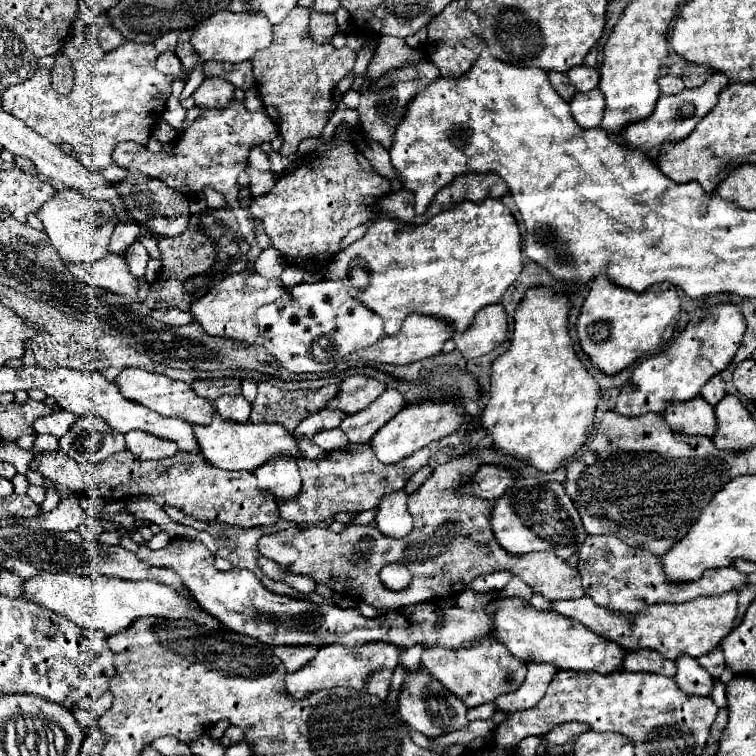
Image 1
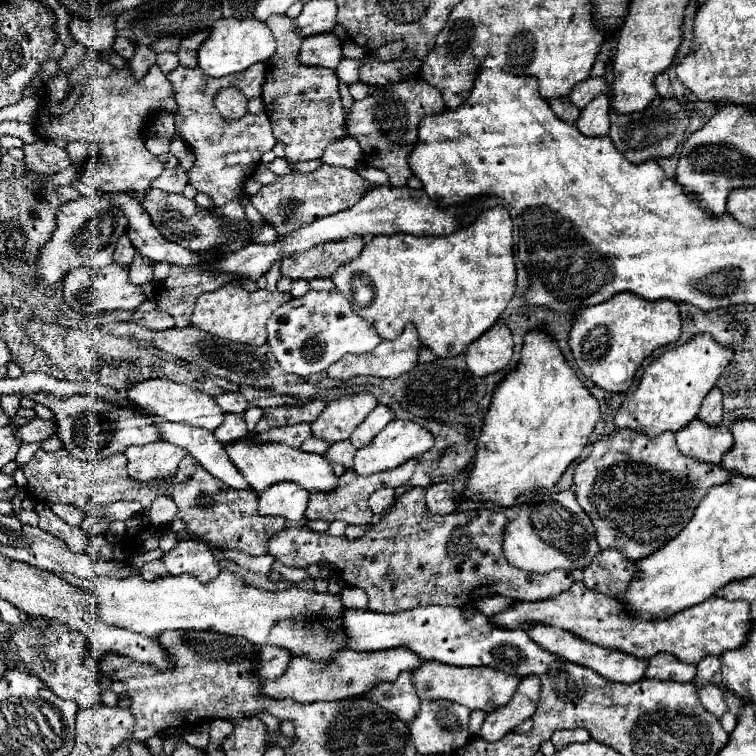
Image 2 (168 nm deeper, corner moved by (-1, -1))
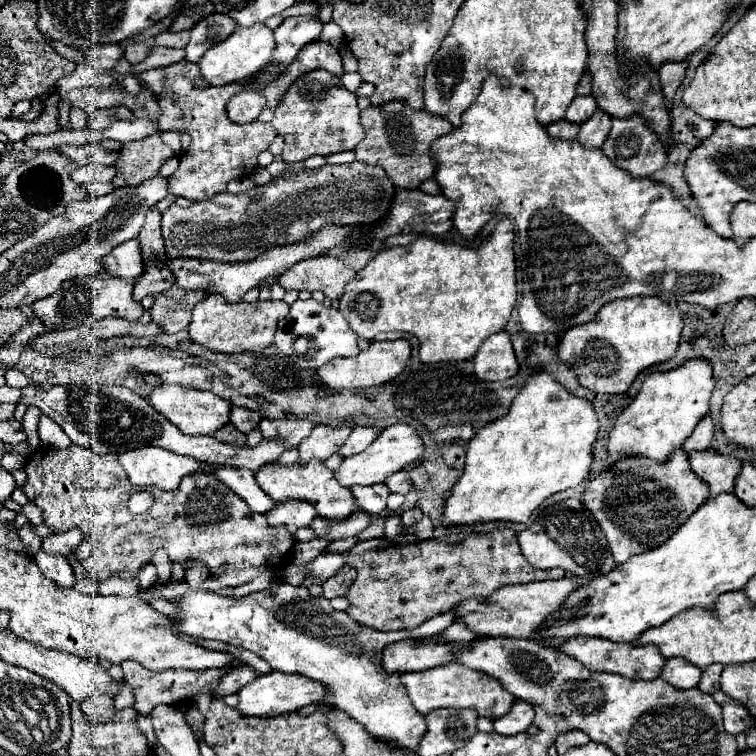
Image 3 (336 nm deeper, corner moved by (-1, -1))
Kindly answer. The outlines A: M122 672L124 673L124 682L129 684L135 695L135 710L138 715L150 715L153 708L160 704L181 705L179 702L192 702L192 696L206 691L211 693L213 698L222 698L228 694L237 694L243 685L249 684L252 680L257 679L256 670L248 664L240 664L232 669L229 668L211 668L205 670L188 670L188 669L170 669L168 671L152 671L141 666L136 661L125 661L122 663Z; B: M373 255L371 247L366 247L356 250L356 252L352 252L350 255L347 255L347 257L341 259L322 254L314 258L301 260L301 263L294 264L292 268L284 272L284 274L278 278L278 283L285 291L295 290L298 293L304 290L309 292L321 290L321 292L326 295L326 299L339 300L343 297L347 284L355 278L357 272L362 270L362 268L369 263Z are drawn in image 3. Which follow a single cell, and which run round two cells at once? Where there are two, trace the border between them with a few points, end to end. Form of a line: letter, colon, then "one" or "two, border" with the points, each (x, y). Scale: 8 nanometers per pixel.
A: two, border (230, 669), (220, 679), (211, 693)
B: one

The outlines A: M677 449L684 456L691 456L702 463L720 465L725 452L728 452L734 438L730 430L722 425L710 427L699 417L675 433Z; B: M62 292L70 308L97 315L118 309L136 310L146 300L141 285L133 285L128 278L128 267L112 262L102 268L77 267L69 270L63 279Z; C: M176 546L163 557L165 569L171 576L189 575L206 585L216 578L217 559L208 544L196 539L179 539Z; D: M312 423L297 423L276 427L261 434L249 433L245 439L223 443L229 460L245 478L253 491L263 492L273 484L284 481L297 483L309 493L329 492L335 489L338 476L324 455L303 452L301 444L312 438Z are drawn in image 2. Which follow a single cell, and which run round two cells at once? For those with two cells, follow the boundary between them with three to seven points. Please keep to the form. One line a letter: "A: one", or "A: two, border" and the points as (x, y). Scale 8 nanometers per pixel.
A: one
B: one
C: one
D: two, border (256, 434), (254, 436), (262, 442), (283, 442), (287, 446), (299, 448)

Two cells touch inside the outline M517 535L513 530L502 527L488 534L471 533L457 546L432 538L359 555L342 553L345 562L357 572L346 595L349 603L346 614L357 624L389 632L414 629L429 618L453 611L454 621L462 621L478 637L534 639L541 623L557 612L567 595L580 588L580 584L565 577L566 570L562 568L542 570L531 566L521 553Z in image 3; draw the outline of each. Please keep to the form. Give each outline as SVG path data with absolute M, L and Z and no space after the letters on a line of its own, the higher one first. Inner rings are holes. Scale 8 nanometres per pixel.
M502 527L488 534L471 533L457 546L432 538L359 555L342 553L345 562L357 572L346 595L349 603L346 614L357 624L381 632L410 630L429 618L452 611L455 604L468 598L488 596L512 584L559 580L566 576L562 568L542 570L531 566L521 553L517 535Z
M569 577L559 580L529 582L527 584L512 584L512 586L501 587L488 596L468 598L455 604L452 609L454 621L462 621L478 637L534 639L541 623L554 612L557 612L562 607L567 595L577 588L580 588L580 584Z

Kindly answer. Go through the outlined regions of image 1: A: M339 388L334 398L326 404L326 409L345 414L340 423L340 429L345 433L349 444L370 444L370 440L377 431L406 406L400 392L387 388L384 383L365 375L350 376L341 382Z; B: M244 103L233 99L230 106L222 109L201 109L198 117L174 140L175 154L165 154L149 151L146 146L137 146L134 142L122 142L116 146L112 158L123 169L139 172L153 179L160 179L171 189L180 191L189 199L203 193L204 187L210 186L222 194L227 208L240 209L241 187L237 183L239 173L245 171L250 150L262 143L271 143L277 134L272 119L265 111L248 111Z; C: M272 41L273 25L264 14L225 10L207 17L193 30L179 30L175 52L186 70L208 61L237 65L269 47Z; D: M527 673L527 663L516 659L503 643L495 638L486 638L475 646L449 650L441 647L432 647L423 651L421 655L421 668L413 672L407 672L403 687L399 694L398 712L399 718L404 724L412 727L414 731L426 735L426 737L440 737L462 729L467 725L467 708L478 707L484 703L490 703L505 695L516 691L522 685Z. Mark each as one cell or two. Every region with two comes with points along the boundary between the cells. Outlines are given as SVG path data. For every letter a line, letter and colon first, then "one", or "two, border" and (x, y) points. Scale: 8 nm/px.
A: two, border (387, 388), (368, 406), (357, 413), (345, 415)
B: one
C: two, border (193, 30), (189, 42), (198, 57), (199, 63)
D: two, border (421, 668), (441, 682), (466, 708)

